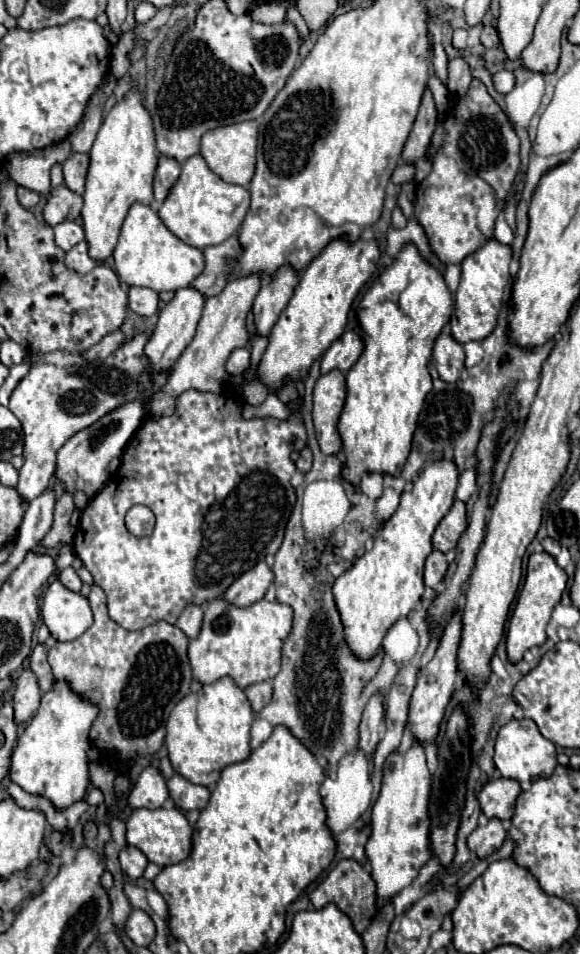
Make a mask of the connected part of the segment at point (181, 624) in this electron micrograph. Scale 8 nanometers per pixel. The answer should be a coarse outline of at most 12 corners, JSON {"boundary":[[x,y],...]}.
{"boundary":[[187,605],[177,627],[195,639],[203,621],[203,605]]}

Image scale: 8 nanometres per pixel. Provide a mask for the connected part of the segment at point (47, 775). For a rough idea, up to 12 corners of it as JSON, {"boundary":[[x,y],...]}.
{"boundary":[[55,681],[13,749],[11,781],[57,809],[89,785],[97,703]]}

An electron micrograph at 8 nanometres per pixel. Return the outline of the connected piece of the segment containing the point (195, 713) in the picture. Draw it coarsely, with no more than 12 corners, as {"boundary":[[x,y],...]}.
{"boundary":[[223,677],[167,719],[173,771],[209,787],[245,761],[251,705]]}

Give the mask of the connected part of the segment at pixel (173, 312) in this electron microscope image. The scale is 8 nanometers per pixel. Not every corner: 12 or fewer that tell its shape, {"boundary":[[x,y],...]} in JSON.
{"boundary":[[177,289],[145,347],[155,369],[191,343],[205,295]]}

